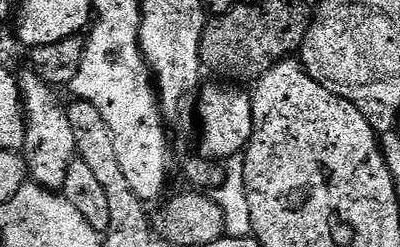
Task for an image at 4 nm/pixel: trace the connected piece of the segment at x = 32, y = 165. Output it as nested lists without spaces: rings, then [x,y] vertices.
[[[26,71],[17,77],[17,87],[21,91],[23,112],[25,115],[25,144],[23,155],[29,167],[32,184],[42,185],[44,189],[60,191],[63,179],[67,179],[67,167],[77,157],[75,131],[71,131],[69,110],[57,98],[58,90],[48,85],[39,75]]]

